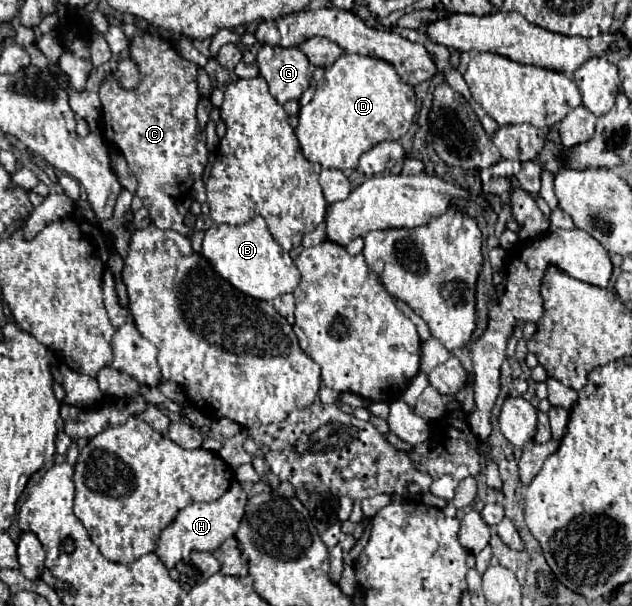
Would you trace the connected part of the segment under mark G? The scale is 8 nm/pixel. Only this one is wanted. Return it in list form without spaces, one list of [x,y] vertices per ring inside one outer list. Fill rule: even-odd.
[[[263,46],[257,54],[259,74],[267,80],[271,96],[285,104],[287,100],[299,100],[311,84],[309,60],[299,48]]]

